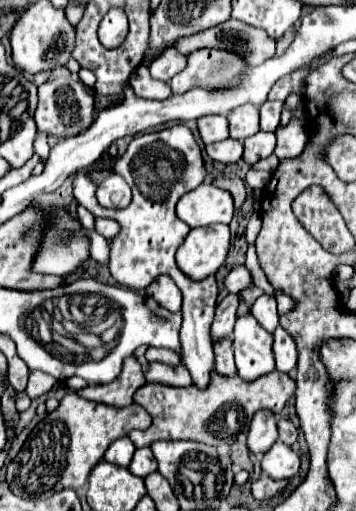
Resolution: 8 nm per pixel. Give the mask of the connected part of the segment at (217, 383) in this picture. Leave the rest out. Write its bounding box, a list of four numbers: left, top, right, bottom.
[129,371,295,447]

